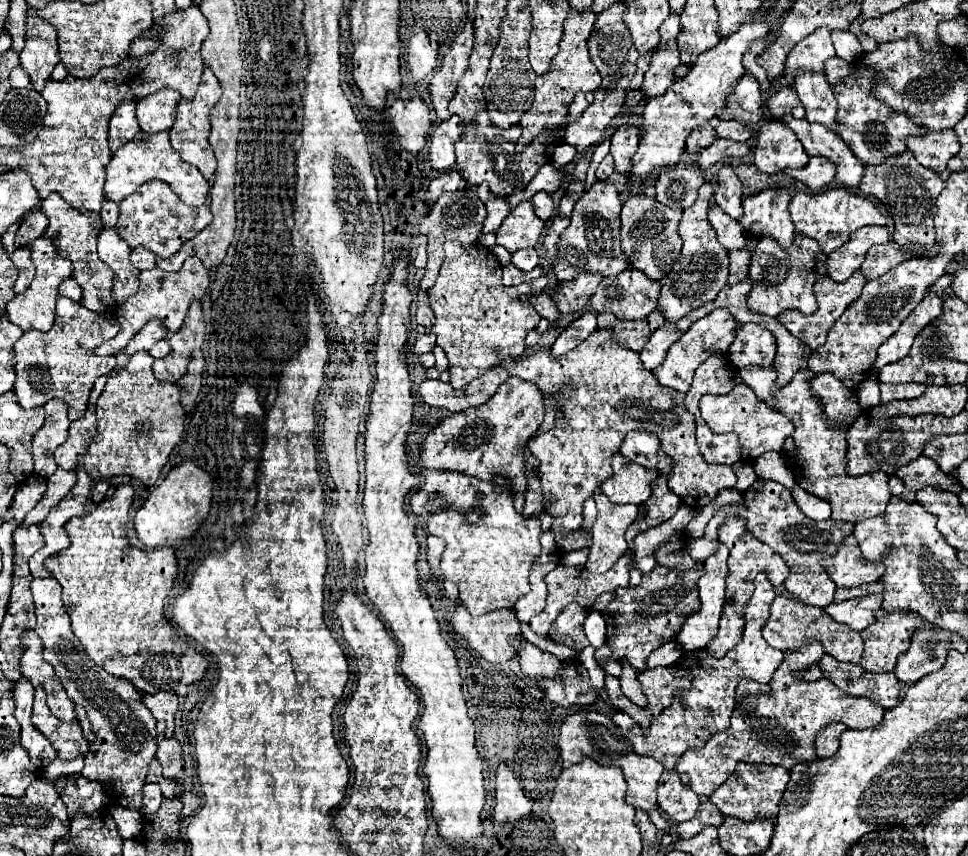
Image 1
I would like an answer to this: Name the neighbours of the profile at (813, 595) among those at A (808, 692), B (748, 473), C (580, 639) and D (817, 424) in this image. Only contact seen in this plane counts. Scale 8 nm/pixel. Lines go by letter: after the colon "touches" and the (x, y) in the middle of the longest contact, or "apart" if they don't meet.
A: apart
B: touches (750, 485)
C: apart
D: touches (842, 521)

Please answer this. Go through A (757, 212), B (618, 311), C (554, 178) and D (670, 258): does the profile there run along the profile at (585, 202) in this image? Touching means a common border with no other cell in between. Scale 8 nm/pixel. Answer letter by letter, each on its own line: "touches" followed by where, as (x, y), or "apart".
A: apart
B: touches (618, 274)
C: apart
D: touches (620, 235)

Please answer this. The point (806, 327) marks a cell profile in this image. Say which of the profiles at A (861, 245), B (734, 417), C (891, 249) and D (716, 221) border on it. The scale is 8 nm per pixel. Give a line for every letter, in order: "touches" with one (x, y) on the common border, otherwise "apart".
A: touches (841, 281)
B: apart
C: touches (862, 276)
D: apart

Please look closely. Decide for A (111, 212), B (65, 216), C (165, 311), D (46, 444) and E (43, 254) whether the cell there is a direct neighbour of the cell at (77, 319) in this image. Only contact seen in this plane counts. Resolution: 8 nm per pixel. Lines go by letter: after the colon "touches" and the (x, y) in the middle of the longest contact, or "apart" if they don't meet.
A: apart
B: touches (94, 311)
C: touches (107, 339)
D: touches (64, 403)
E: touches (52, 324)

